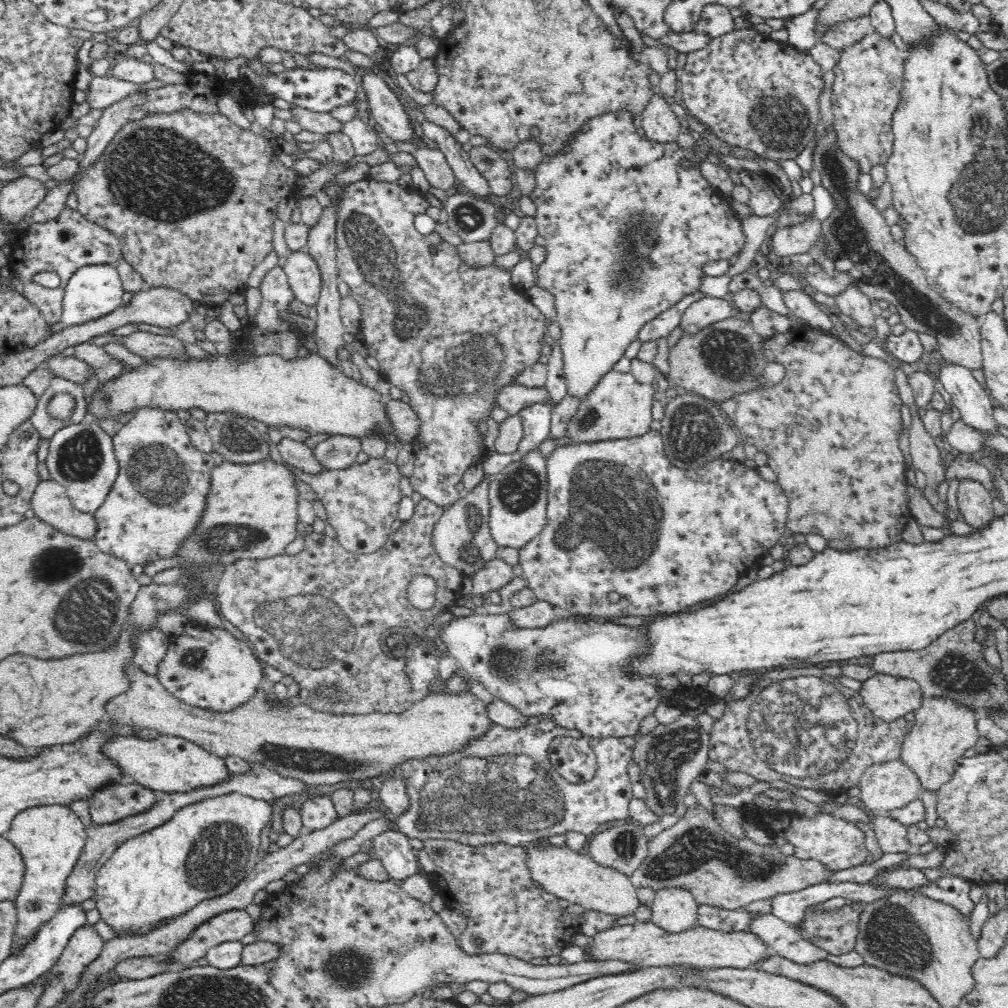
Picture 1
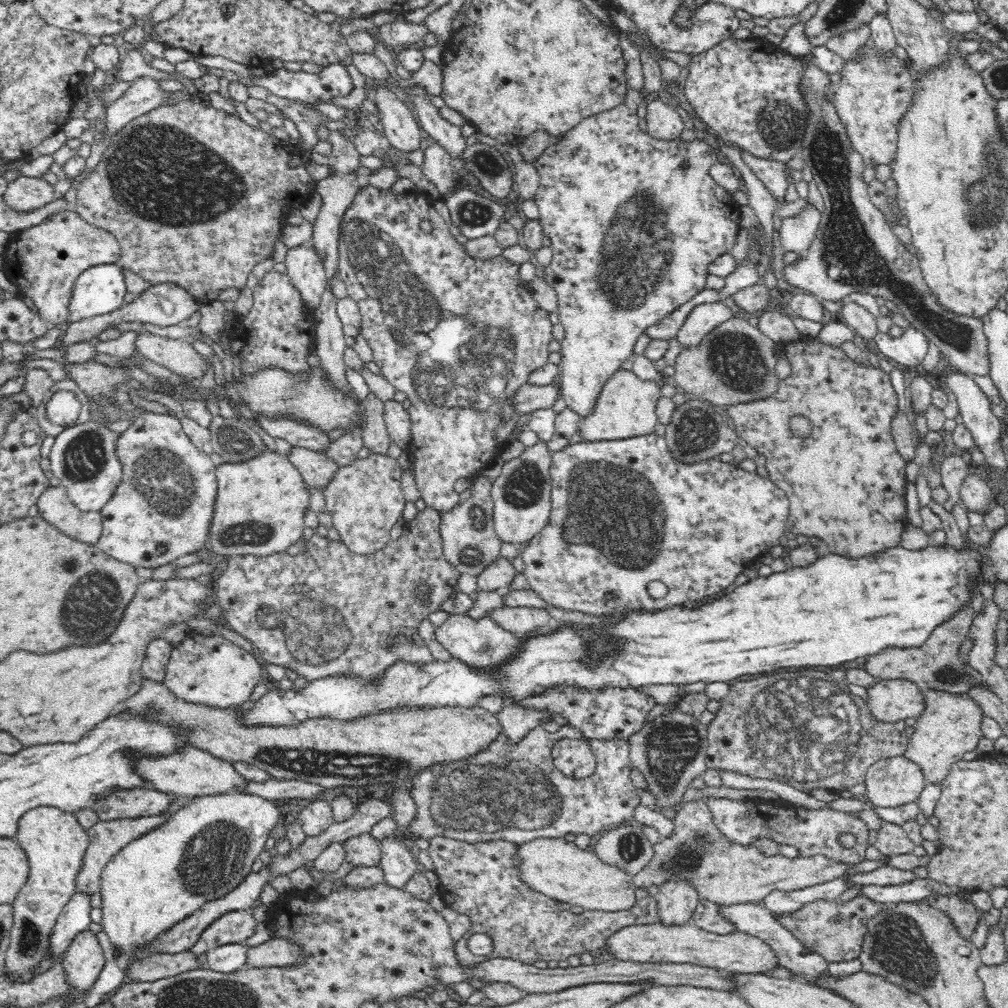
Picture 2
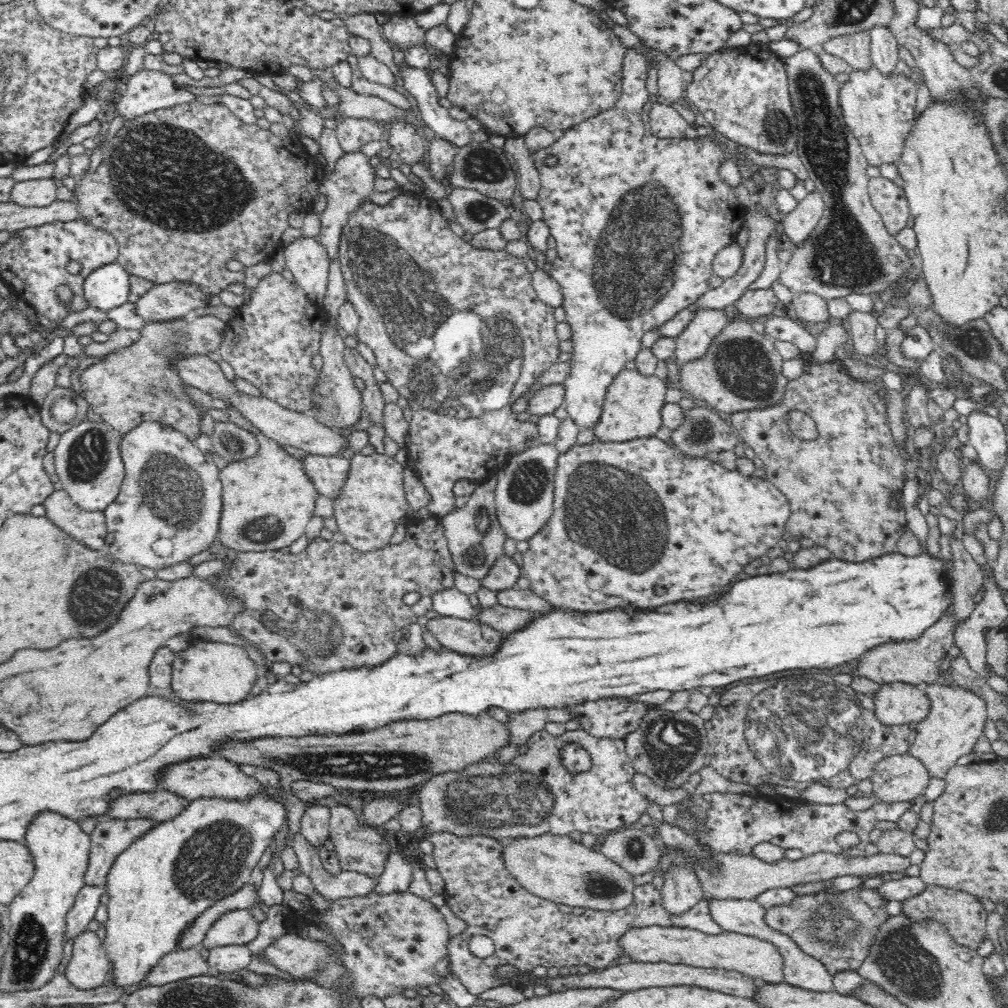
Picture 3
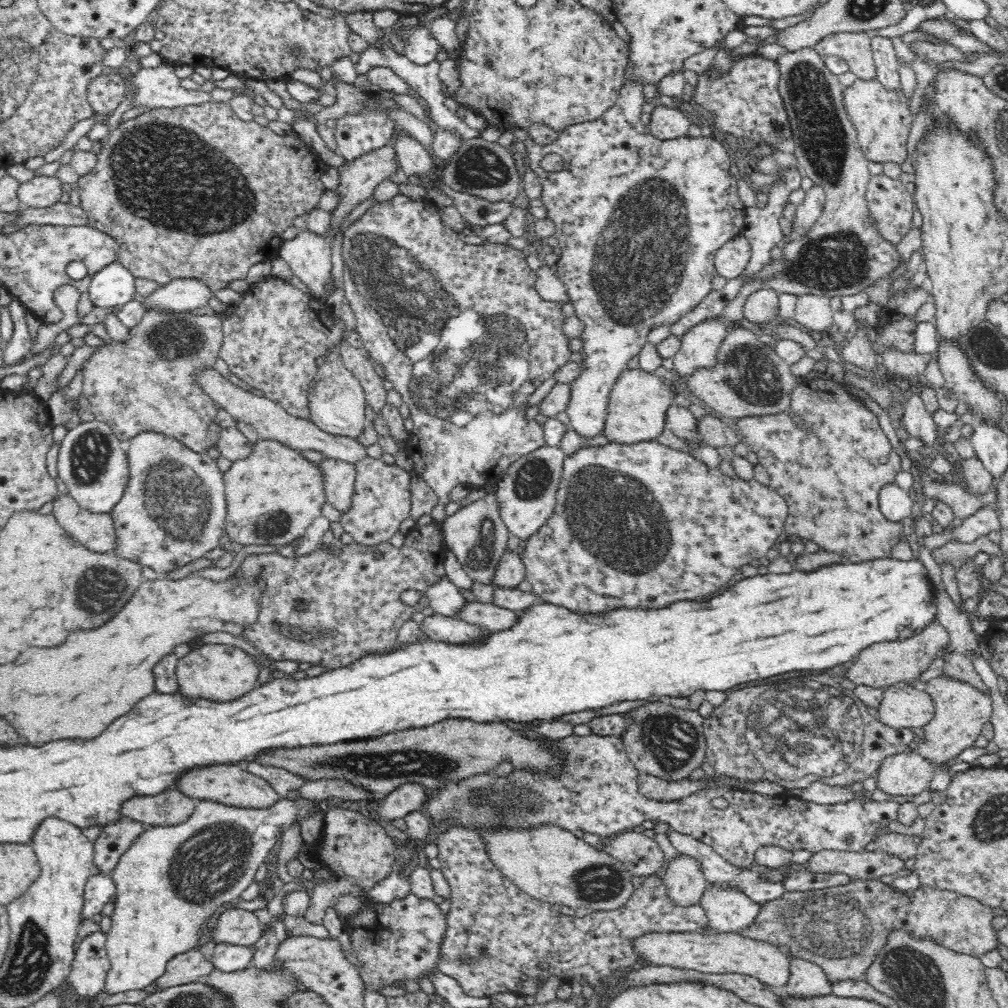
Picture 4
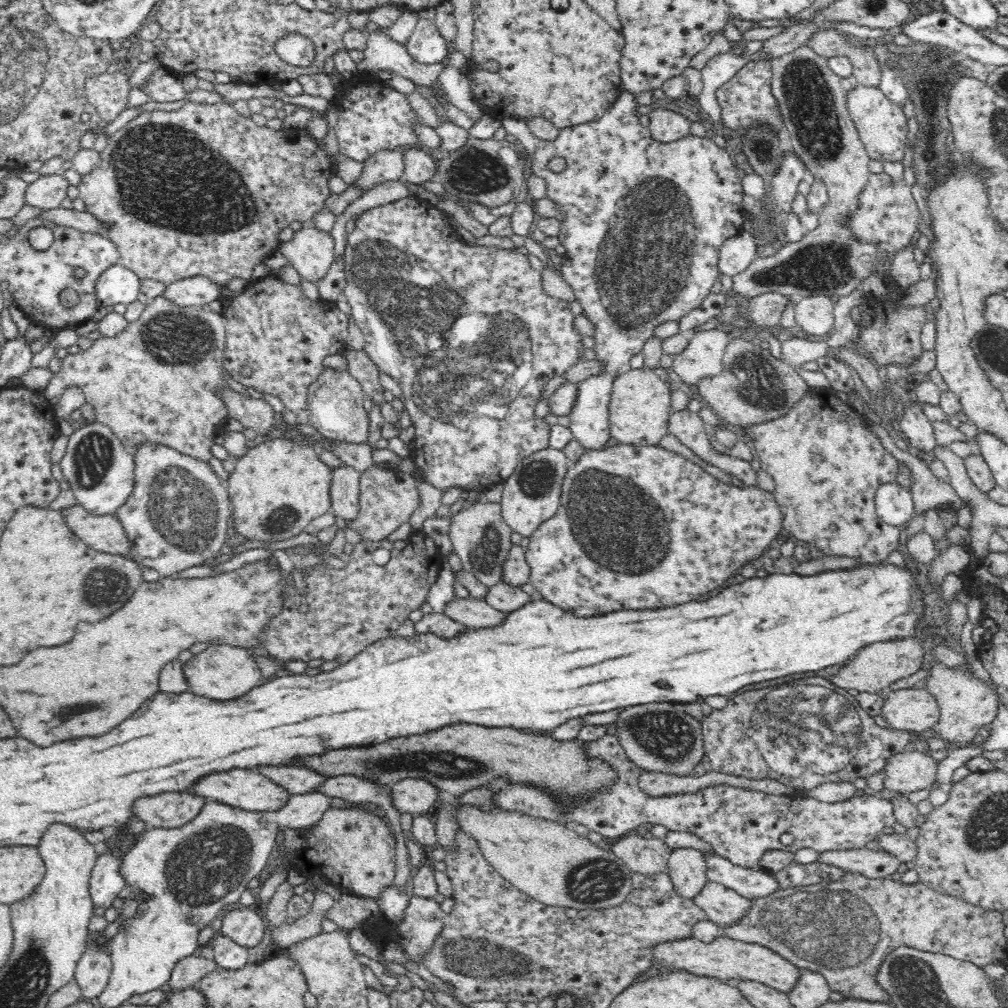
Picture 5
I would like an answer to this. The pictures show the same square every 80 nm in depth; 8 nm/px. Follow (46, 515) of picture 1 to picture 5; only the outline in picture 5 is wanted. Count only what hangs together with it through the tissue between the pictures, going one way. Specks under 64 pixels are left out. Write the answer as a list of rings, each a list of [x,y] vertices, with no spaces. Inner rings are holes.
[[[79,504],[62,511],[68,527],[88,547],[104,554],[114,554],[135,561],[132,541],[127,537],[116,515],[96,517]]]

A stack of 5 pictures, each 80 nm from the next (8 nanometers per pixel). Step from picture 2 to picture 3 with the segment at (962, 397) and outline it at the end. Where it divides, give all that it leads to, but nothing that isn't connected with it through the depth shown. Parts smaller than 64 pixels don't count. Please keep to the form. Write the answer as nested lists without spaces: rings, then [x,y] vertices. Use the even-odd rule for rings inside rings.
[[[974,412],[968,415],[967,425],[969,426],[969,444],[975,448],[978,462],[990,470],[1000,472],[1007,461],[1007,432],[1003,423],[988,414]]]

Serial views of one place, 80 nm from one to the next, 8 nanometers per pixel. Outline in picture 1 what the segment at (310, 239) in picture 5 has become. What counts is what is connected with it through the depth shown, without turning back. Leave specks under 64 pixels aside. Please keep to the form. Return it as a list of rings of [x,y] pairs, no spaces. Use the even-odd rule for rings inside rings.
[[[306,249],[290,251],[283,269],[295,298],[302,304],[316,306],[322,292],[322,277],[312,255]]]

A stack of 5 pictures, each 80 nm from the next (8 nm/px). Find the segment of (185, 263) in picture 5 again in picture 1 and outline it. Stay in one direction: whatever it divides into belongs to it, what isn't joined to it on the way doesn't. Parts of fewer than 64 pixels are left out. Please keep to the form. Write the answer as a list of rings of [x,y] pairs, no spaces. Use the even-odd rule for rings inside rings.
[[[180,108],[176,112],[154,112],[142,114],[125,124],[108,144],[97,162],[74,185],[77,209],[84,219],[96,223],[115,234],[121,244],[124,261],[140,274],[147,287],[167,287],[187,294],[194,302],[205,305],[221,305],[228,294],[243,293],[247,288],[248,276],[273,251],[272,237],[274,222],[278,219],[278,203],[281,198],[298,200],[297,184],[304,176],[294,168],[287,168],[279,160],[281,149],[277,143],[269,144],[264,134],[255,134],[250,128],[240,127],[226,115],[211,112],[196,112]]]

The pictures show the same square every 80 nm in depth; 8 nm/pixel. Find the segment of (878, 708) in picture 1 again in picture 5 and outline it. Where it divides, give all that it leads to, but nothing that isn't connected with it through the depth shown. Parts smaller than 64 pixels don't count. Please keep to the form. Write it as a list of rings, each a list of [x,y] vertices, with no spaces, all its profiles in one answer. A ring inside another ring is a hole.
[[[906,688],[887,692],[887,700],[882,705],[881,716],[892,728],[898,731],[909,731],[915,736],[928,735],[939,721],[939,706],[937,700],[926,688]]]

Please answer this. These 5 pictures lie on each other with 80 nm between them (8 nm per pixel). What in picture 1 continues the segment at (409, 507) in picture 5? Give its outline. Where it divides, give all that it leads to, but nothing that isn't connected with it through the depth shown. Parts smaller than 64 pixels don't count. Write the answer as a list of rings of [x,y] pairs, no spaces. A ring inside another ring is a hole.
[[[372,456],[365,462],[354,462],[348,468],[326,470],[317,477],[307,475],[300,469],[292,469],[296,479],[315,487],[314,492],[328,513],[328,523],[336,530],[337,540],[344,549],[356,555],[366,555],[385,546],[392,534],[393,524],[398,520],[403,498],[400,491],[403,476],[395,461]]]

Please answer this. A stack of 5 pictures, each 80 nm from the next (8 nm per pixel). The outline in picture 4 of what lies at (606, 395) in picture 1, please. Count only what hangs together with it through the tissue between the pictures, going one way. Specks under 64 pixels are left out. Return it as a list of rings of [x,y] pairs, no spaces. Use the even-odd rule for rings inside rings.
[[[642,368],[622,371],[609,396],[603,435],[613,443],[629,445],[656,441],[665,429],[666,411],[674,404],[673,396],[657,373]]]

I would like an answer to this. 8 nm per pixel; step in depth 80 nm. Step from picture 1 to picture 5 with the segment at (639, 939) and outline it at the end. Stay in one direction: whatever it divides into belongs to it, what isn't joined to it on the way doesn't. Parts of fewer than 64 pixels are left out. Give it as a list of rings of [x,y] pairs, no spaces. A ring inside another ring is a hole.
[[[690,936],[681,941],[668,941],[655,946],[653,956],[667,969],[713,977],[722,981],[754,981],[770,986],[787,995],[796,988],[800,980],[800,970],[795,964],[781,958],[778,953],[757,944],[742,942],[728,937],[718,937],[706,944]]]

